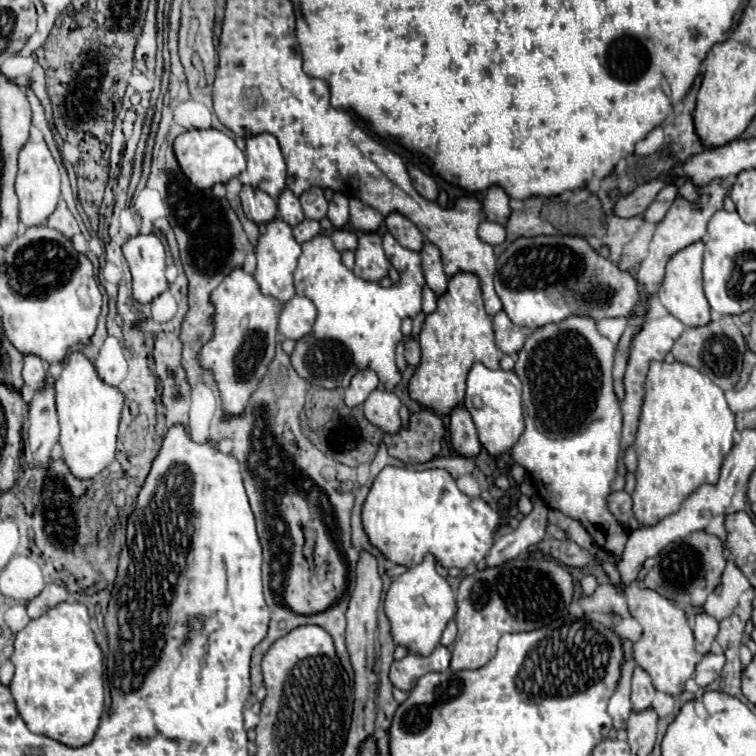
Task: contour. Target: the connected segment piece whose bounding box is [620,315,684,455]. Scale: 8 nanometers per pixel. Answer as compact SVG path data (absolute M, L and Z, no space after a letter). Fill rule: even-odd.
M666 315L662 319L646 319L642 323L642 329L634 335L632 339L632 347L628 353L628 365L626 365L626 373L624 373L624 399L620 401L620 409L624 415L624 427L622 427L622 455L628 447L634 445L634 435L638 429L638 417L640 417L640 407L642 407L642 397L644 397L644 375L648 373L648 363L658 359L662 361L664 355L672 349L674 341L680 337L680 333L684 331L682 321L678 321L674 315Z

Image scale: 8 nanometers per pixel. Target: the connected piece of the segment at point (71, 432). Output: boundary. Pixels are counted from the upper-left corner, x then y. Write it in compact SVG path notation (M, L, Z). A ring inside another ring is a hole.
M76 351L68 357L56 381L56 409L60 421L62 457L78 479L98 475L108 463L114 461L122 405L124 393L118 387L104 383L84 353Z

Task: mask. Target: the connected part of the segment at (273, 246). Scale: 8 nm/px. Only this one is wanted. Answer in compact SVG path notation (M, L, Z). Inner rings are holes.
M280 217L272 219L270 223L264 225L264 233L258 239L256 245L256 257L258 257L258 269L254 273L260 289L266 295L276 297L280 303L286 303L288 299L292 299L296 295L294 285L292 285L292 273L296 269L298 257L302 255L302 247L300 243L294 239L292 235L292 227L288 223L284 223Z

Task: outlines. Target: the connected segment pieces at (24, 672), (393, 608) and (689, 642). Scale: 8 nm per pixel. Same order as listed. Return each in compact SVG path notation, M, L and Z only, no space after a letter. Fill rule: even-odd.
M58 603L42 617L32 619L14 639L12 663L16 673L10 691L26 727L68 747L90 743L104 709L104 663L94 641L88 607Z
M426 555L420 565L410 567L406 573L396 577L386 593L384 605L392 623L394 641L418 655L430 655L440 645L442 633L448 621L456 617L458 609L450 583L436 571L434 555Z
M632 583L626 589L626 597L628 597L632 617L642 625L642 637L634 643L636 663L644 671L648 671L658 691L672 693L672 695L682 693L686 679L692 677L694 667L700 661L700 655L694 649L694 635L688 625L684 609L680 609L674 601L662 597L652 589L640 589L638 583Z

